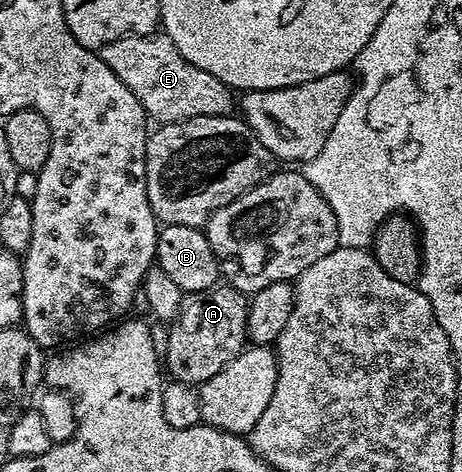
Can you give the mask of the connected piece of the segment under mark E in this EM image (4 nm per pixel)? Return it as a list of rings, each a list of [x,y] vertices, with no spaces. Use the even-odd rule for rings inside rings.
[[[163,32],[147,37],[123,37],[99,50],[100,57],[134,91],[138,103],[153,122],[185,121],[195,117],[226,117],[234,109],[234,93],[210,71],[194,67]],[[233,97],[233,101],[232,101]],[[156,120],[156,121],[155,121]]]

